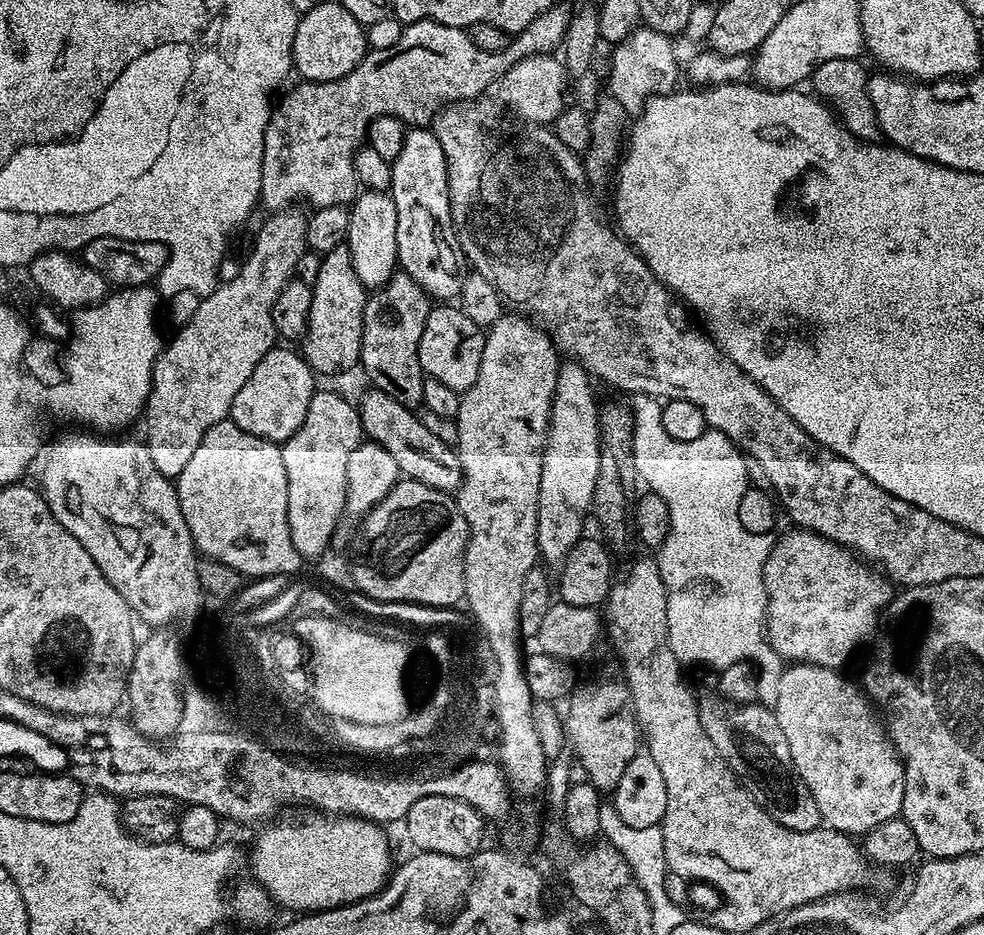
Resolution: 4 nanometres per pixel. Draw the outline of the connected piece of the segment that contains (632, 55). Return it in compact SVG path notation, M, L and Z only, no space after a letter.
M636 29L624 43L611 49L612 69L608 72L607 91L627 110L643 109L654 96L663 96L675 89L676 84L676 52L672 49L673 41L669 37L658 34L658 30Z

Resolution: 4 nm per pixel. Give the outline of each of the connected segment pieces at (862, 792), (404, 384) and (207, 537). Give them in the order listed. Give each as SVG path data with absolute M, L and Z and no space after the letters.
M793 663L785 667L778 706L774 711L778 726L782 726L782 734L786 734L786 746L790 746L790 758L796 773L802 782L806 782L814 802L818 802L821 821L835 832L860 838L865 832L874 830L874 826L882 826L882 822L901 815L904 762L867 695L840 675L844 674L835 668L818 668L814 664Z
M397 274L367 297L364 305L364 329L360 347L359 367L372 379L373 389L390 394L407 408L416 410L422 405L422 386L426 379L419 364L419 339L426 327L433 301L414 282L414 278Z
M230 418L218 422L214 426L210 426L210 430L206 430L202 442L198 442L198 450L194 450L194 458L190 458L190 462L186 462L186 467L182 469L180 476L175 477L174 483L176 485L176 493L178 494L178 502L182 506L182 518L186 518L186 526L190 526L192 543L196 545L197 549L199 549L207 559L224 562L226 566L234 566L234 570L238 570L240 575L245 578L257 578L270 575L286 575L291 577L294 572L302 567L298 550L294 550L294 542L290 540L286 466L282 462L282 447L277 441L258 438L254 434L250 434L246 430L239 428Z

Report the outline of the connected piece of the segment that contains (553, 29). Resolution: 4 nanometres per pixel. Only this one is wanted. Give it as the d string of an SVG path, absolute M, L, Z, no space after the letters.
M563 6L548 8L530 26L515 33L501 52L478 50L471 35L465 29L446 26L433 20L419 20L407 25L401 31L398 42L390 50L369 50L364 53L362 62L337 80L314 84L297 83L293 92L284 96L284 101L277 103L268 119L264 131L264 161L262 162L262 182L259 199L264 200L268 210L284 210L295 200L309 200L313 209L334 206L335 204L351 205L358 195L358 185L352 158L356 149L365 143L374 120L383 116L393 116L404 121L408 126L428 126L433 123L437 113L449 105L460 101L479 100L485 95L488 87L495 85L518 62L531 56L543 56L557 51L564 43L568 30L570 12Z

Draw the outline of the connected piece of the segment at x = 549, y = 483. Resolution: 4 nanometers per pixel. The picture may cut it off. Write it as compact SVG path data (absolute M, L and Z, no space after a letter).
M565 361L557 372L543 452L536 531L537 551L543 561L545 558L553 566L563 563L570 549L583 537L586 514L588 518L601 466L600 410L594 402L590 383L591 377L576 361Z

